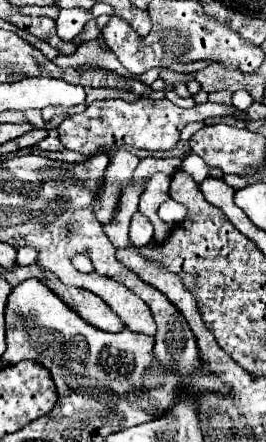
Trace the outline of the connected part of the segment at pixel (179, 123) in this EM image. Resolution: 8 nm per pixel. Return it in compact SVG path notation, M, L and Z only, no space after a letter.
M121 99L115 101L95 101L91 103L83 113L73 115L69 119L65 119L59 127L59 141L63 143L65 149L83 153L83 155L93 155L95 151L99 151L99 147L109 147L109 151L115 151L119 147L129 145L135 149L149 149L149 151L169 151L175 147L175 143L180 141L181 131L185 125L195 123L195 121L207 121L211 117L227 117L233 115L237 119L249 121L249 117L229 105L221 105L221 103L199 103L191 109L181 109L177 105L173 105L169 99L137 99L133 103L125 103Z

